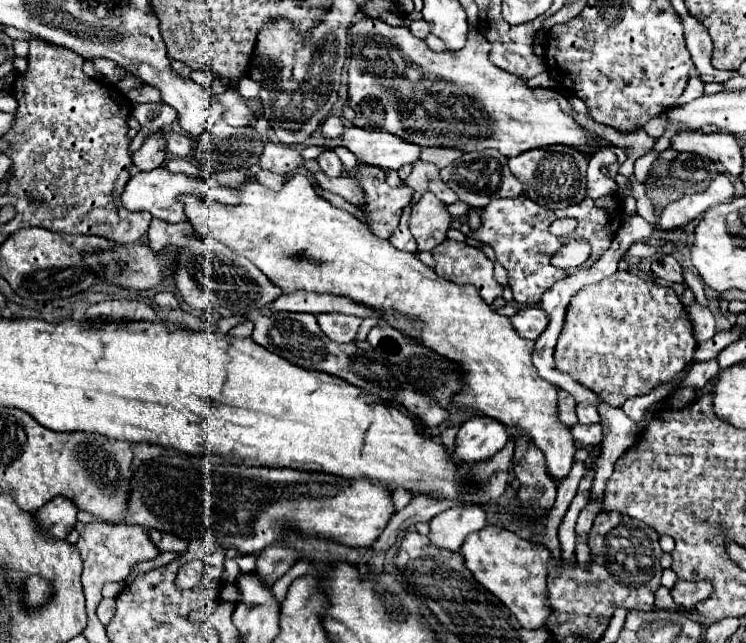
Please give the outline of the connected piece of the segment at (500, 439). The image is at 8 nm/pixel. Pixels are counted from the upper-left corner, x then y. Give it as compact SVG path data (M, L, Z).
M489 416L467 418L455 440L455 456L465 464L475 464L479 460L491 458L509 440L507 428Z

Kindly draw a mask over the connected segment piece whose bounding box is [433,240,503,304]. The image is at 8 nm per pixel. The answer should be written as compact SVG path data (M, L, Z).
M445 240L437 250L433 250L437 260L435 272L455 284L473 284L477 286L481 298L487 304L493 304L501 296L503 286L493 276L493 262L483 254L483 250L469 246L465 242Z

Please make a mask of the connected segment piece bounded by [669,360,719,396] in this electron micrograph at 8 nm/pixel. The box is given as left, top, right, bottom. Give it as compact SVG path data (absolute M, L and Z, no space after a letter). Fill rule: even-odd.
M709 360L707 366L705 366L705 362L699 362L697 366L689 366L687 376L681 380L681 384L679 384L677 388L673 388L673 390L669 392L669 396L673 396L681 386L703 388L703 386L707 384L707 380L713 378L713 376L717 376L717 374L719 374L719 370L717 370L717 362L715 362L715 360Z

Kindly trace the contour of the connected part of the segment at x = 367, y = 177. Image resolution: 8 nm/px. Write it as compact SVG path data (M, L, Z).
M359 166L359 172L343 172L349 176L355 176L365 190L367 196L367 210L371 210L369 216L369 228L379 238L389 238L393 230L399 224L399 216L403 206L407 206L413 198L413 190L409 186L391 188L385 182L385 172L381 168L373 166Z

